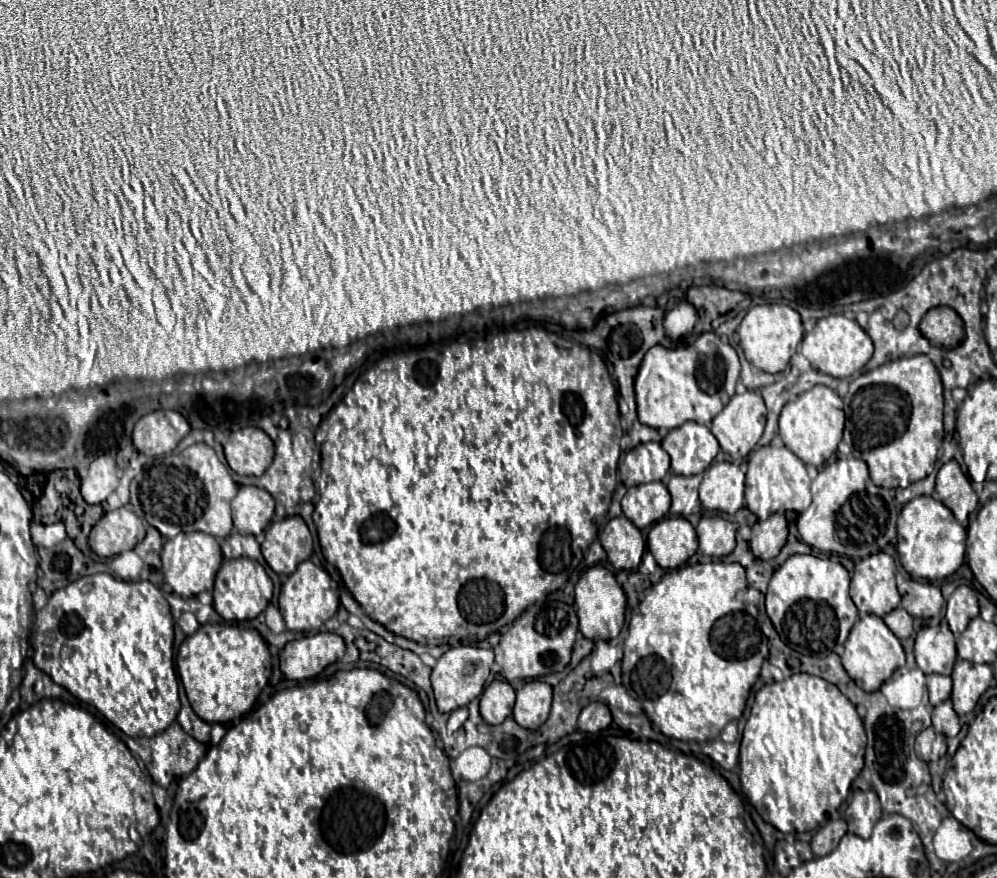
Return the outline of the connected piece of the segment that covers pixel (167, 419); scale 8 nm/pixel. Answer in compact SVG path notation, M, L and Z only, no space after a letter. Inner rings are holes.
M152 411L144 415L132 433L134 447L150 457L164 455L176 449L180 439L190 431L188 421L174 411Z

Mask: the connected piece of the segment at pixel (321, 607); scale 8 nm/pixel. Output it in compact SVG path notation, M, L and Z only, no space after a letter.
M304 561L296 567L296 571L286 579L280 591L280 611L286 623L286 629L290 631L310 631L310 629L320 629L324 621L334 617L340 599L338 599L338 589L330 585L330 575L322 569L316 567L312 561Z

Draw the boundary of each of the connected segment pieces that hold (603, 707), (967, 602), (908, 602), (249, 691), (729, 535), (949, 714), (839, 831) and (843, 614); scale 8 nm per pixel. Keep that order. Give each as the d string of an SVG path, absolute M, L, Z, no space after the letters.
M590 703L582 709L580 717L578 717L578 729L584 733L598 733L608 729L608 725L612 723L612 715L606 703Z
M962 585L948 599L946 619L950 623L952 633L958 637L974 617L978 617L978 599L970 587Z
M908 579L898 585L902 595L902 607L912 617L934 617L940 613L944 599L936 585Z
M214 623L202 625L194 635L186 637L176 655L178 675L186 689L188 701L194 707L194 713L206 723L228 723L250 711L260 691L266 687L272 675L272 655L268 651L262 635L252 627L238 627L232 623Z
M704 517L696 525L700 551L710 557L724 557L736 547L736 529L722 517Z
M944 701L942 705L934 707L932 727L934 727L934 731L938 731L938 735L944 735L944 737L956 737L958 735L960 721L958 721L958 715L954 713L950 701Z
M836 819L836 821L828 821L826 825L822 825L816 835L812 837L810 845L812 845L812 853L816 857L828 855L830 851L834 851L834 847L840 843L842 835L846 833L846 821L844 819Z
M792 555L770 579L766 591L766 613L774 623L780 639L788 643L794 651L802 655L826 655L826 651L834 651L842 655L844 641L858 619L858 609L852 603L848 589L850 589L850 575L840 563L834 563L830 559L818 559L814 555Z

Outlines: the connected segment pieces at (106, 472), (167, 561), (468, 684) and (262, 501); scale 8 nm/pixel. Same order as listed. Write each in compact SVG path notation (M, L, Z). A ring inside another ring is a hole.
M102 455L92 461L86 479L82 479L82 497L90 505L100 505L106 497L116 491L118 475L116 475L116 459L110 455Z
M202 531L194 533L178 533L174 539L166 539L161 552L161 562L164 565L164 579L166 583L178 593L180 597L188 599L202 591L212 591L216 571L222 563L222 551L218 541Z
M464 644L448 649L432 669L432 687L434 687L438 711L450 713L476 699L484 690L490 677L492 663L494 663L492 649L480 649L480 647Z
M240 487L232 499L232 517L240 535L260 535L274 517L274 499L266 489Z

